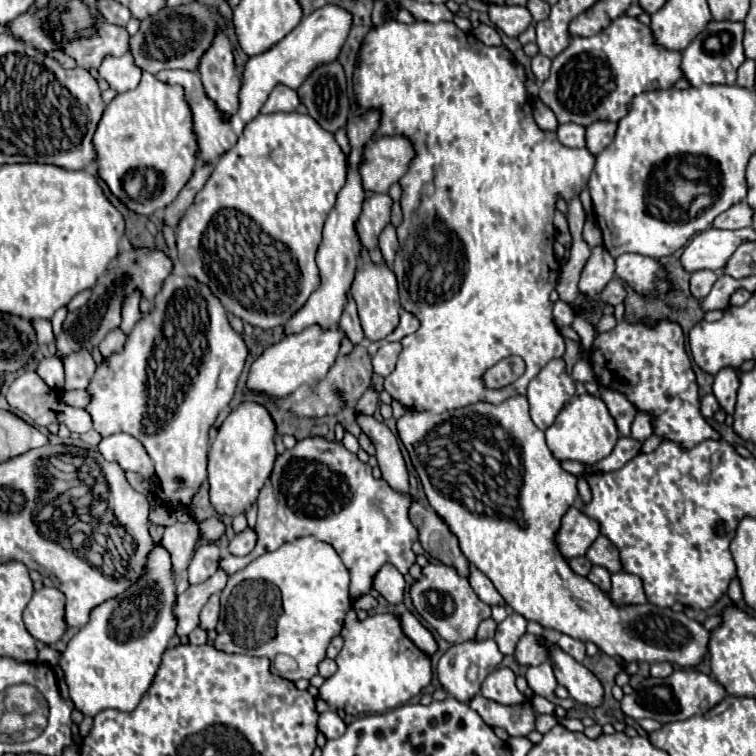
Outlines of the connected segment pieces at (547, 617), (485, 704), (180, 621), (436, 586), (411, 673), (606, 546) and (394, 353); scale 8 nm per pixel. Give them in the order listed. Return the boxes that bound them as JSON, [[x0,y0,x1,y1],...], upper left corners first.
[[396,396,710,668],[468,696,554,736],[172,570,228,636],[410,562,490,644],[320,610,430,716],[586,536,620,574],[372,342,402,376]]

